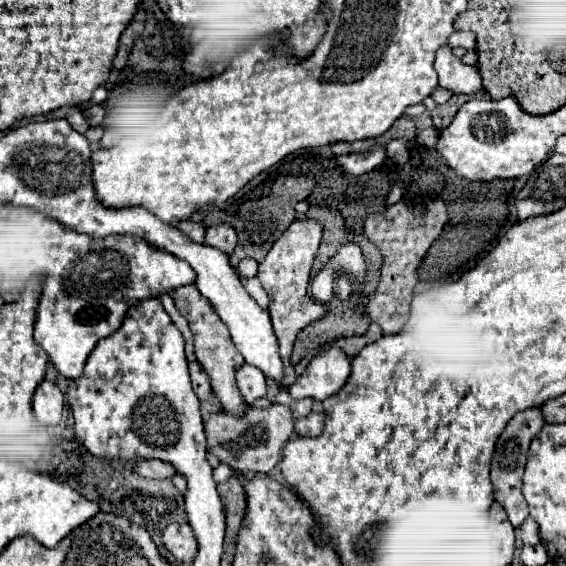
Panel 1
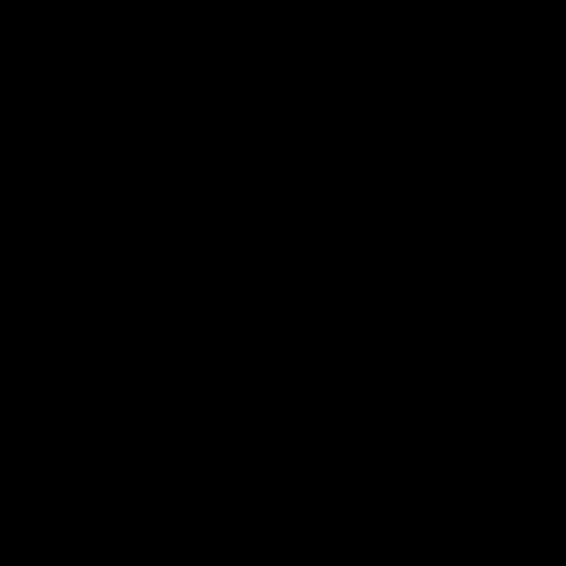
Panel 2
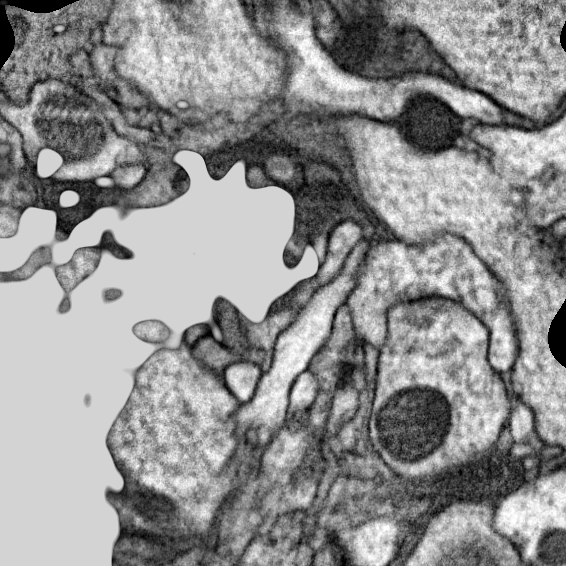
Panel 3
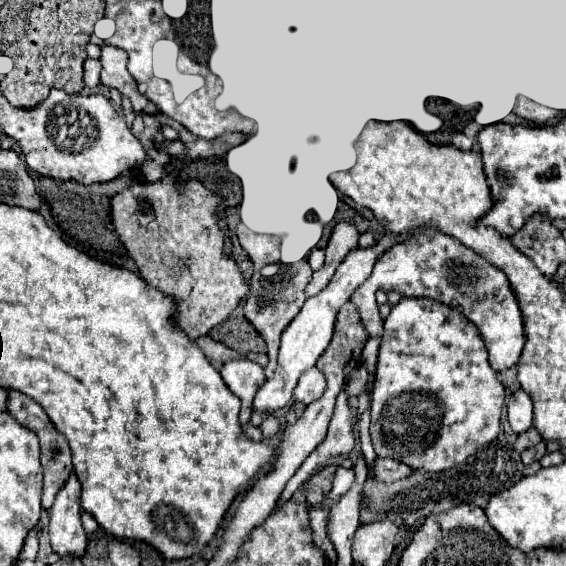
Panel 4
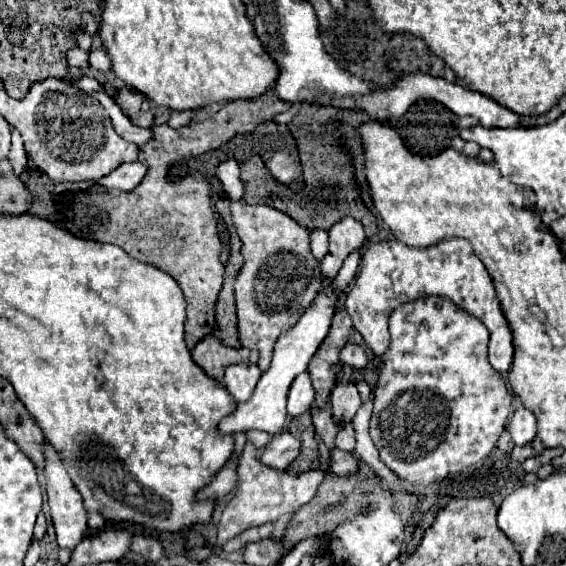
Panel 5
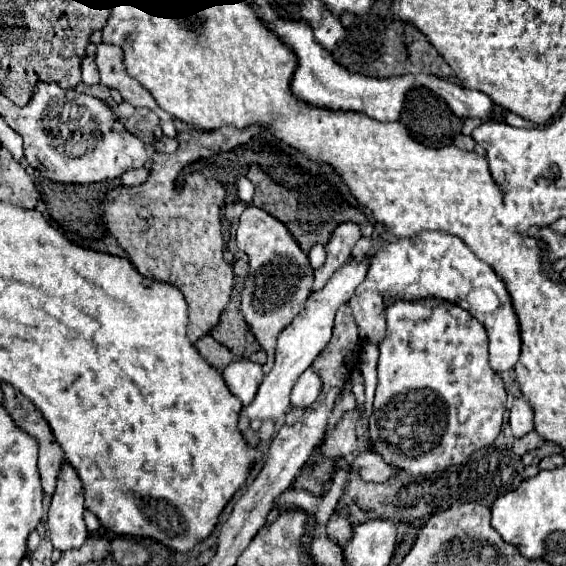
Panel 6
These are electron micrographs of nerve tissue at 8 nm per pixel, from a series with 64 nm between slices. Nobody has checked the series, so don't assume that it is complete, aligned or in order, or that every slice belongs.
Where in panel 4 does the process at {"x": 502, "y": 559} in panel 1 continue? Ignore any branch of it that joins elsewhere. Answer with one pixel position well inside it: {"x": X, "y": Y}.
{"x": 68, "y": 536}

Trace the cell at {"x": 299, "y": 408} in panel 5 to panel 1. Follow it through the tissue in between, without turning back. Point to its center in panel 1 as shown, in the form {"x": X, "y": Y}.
{"x": 250, "y": 382}

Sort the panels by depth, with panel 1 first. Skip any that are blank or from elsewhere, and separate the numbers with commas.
1, 4, 6, 3, 5

